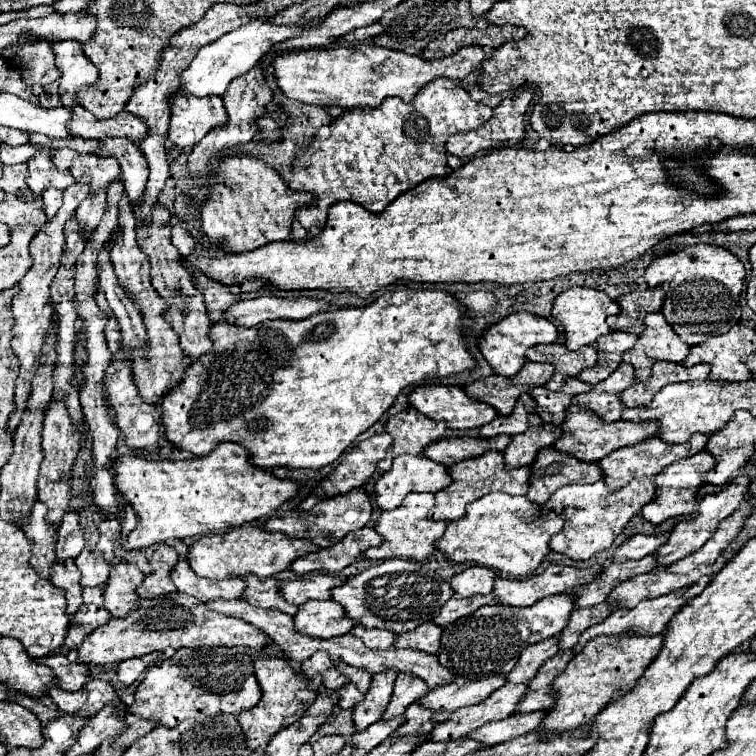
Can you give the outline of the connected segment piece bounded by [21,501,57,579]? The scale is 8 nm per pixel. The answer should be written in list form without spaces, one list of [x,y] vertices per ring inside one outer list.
[[[35,501],[33,511],[29,511],[27,521],[21,525],[25,537],[33,541],[33,555],[29,559],[31,567],[41,573],[41,577],[49,577],[49,567],[55,561],[55,527],[45,519],[47,511],[41,501]]]

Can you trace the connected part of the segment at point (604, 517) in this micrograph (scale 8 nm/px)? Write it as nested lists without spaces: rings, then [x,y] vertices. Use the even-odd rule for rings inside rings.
[[[603,481],[593,485],[567,485],[561,487],[553,497],[545,503],[545,509],[565,513],[565,527],[559,535],[551,537],[551,549],[567,555],[569,559],[589,559],[591,555],[611,547],[613,539],[625,529],[625,525],[641,513],[641,507],[653,501],[655,489],[653,481],[631,481],[619,491],[609,491]]]

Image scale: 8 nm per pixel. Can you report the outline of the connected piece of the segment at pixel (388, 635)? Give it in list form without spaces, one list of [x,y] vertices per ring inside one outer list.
[[[355,625],[351,629],[351,635],[361,639],[371,649],[389,649],[395,641],[395,633],[385,629],[365,629],[363,625]]]

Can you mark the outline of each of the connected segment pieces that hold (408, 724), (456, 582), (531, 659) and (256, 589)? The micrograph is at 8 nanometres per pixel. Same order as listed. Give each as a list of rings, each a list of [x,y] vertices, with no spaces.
[[[409,705],[405,709],[405,723],[395,731],[395,737],[409,737],[419,733],[429,733],[435,723],[449,719],[451,713],[431,713],[423,711],[423,707]]]
[[[471,565],[465,571],[447,579],[447,583],[453,587],[455,595],[471,597],[471,595],[477,595],[477,593],[481,593],[481,595],[491,593],[495,577],[497,577],[495,571],[479,567],[479,565]]]
[[[549,637],[533,647],[525,647],[525,651],[521,651],[521,659],[519,659],[517,667],[513,667],[513,671],[507,675],[507,683],[527,683],[529,679],[533,679],[533,675],[537,673],[541,663],[545,663],[547,659],[557,655],[557,651],[559,649],[557,649],[555,637]]]
[[[245,575],[245,595],[243,599],[249,605],[259,605],[259,607],[275,607],[281,609],[283,613],[297,613],[295,605],[285,603],[285,599],[281,599],[279,591],[277,591],[277,579],[269,577],[269,579],[257,579],[255,575]]]

